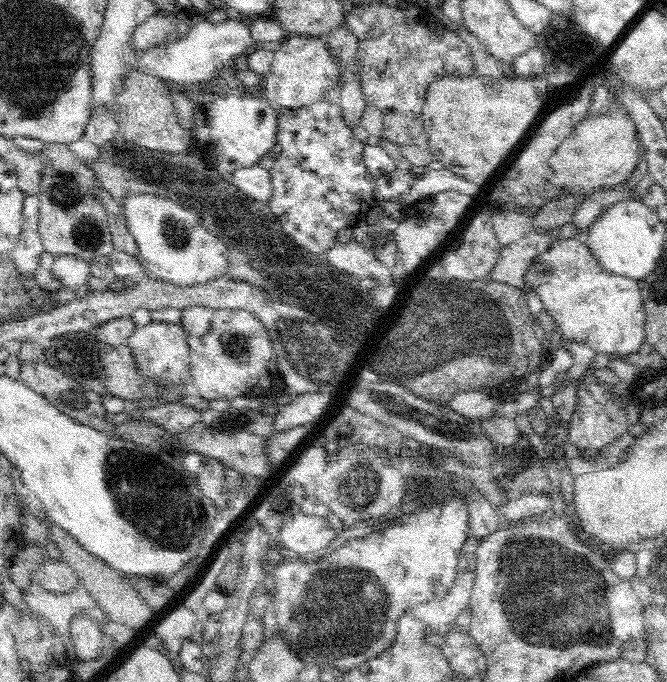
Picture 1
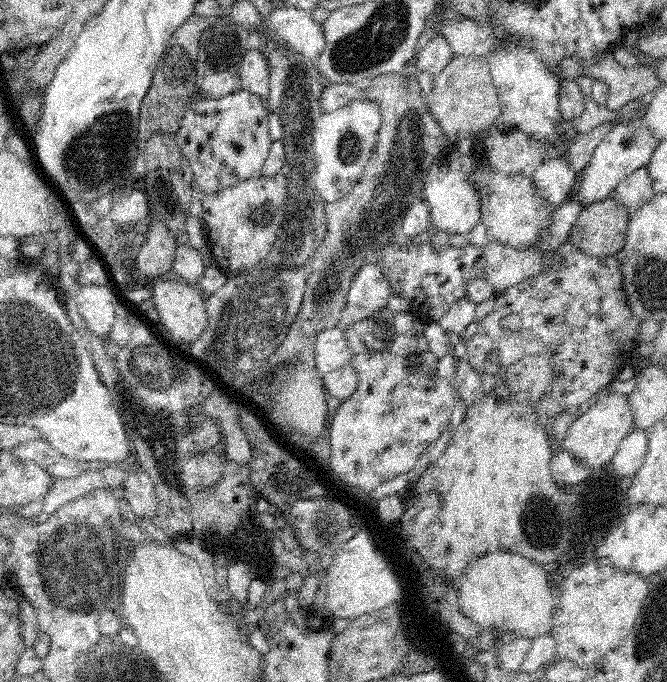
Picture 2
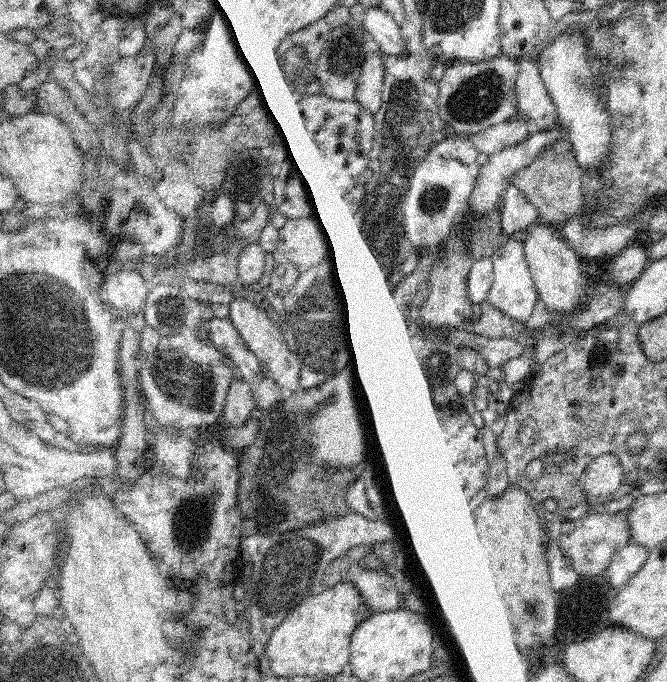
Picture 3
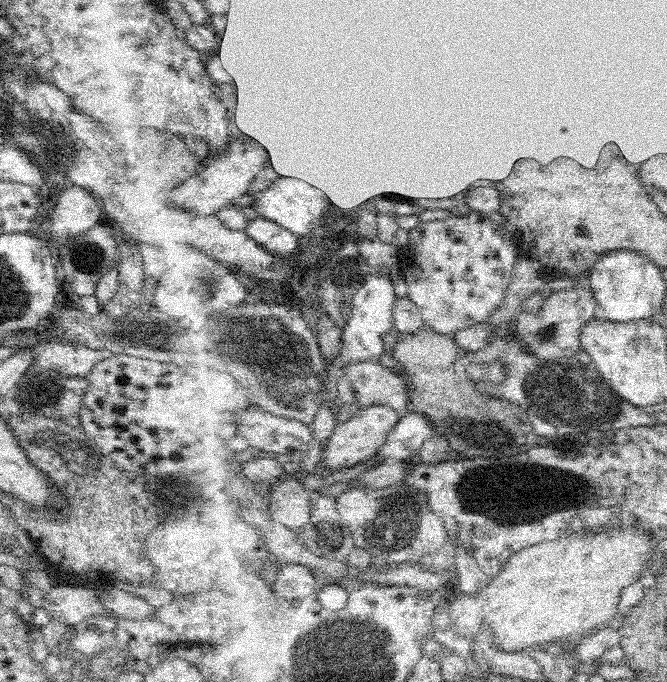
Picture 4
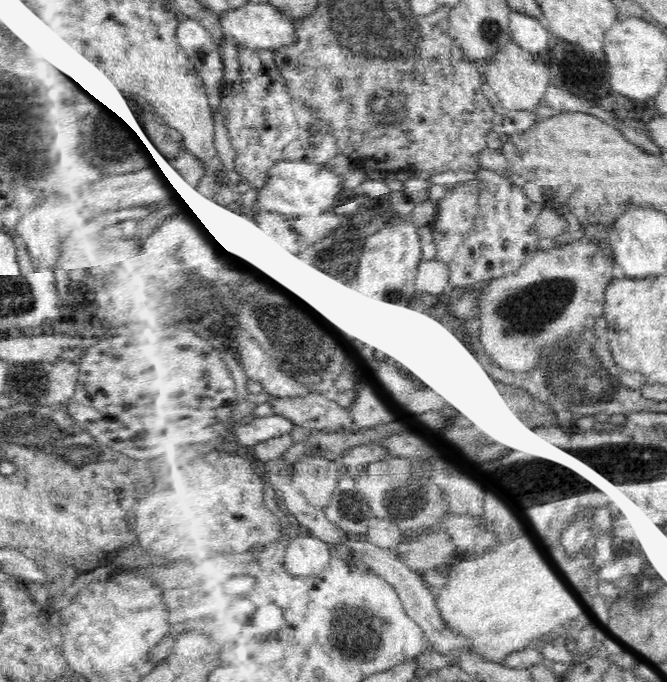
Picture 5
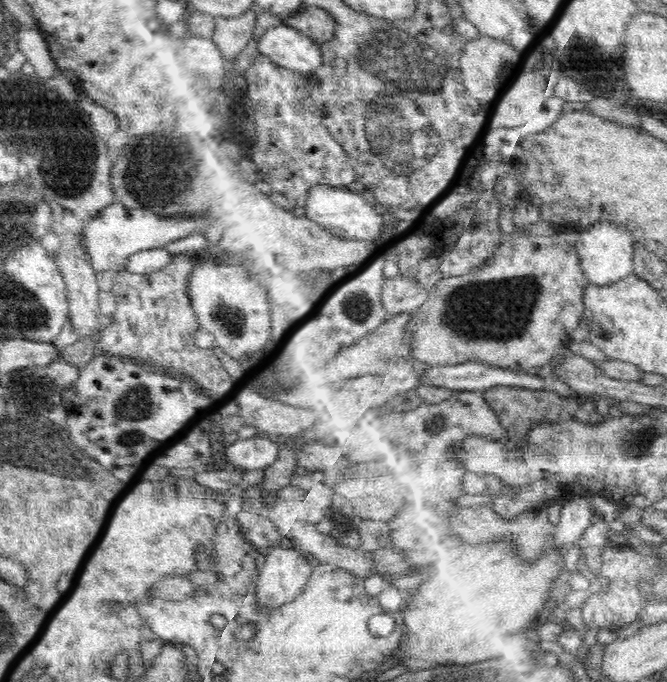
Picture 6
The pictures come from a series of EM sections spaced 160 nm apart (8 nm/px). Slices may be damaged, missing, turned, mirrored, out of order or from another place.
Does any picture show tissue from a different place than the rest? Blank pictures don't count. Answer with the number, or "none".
none

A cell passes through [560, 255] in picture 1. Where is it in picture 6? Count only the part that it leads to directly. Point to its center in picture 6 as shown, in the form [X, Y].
[633, 324]

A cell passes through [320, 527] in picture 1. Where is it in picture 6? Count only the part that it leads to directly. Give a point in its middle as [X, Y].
[286, 569]

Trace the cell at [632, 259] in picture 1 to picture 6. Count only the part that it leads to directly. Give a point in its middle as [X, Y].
[605, 251]

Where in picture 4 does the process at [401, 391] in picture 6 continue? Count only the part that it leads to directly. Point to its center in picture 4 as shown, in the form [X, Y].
[354, 441]

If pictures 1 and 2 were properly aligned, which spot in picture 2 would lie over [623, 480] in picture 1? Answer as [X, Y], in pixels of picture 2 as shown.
[202, 616]

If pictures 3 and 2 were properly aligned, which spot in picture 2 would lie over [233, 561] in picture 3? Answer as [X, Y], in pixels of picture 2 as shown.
[257, 534]

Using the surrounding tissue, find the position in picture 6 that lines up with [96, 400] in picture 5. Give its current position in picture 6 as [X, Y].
[98, 409]

